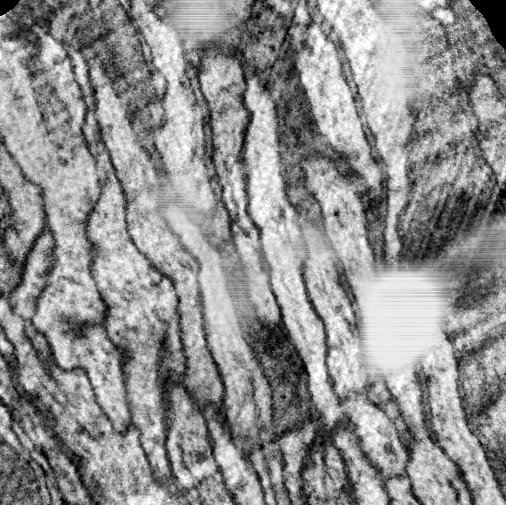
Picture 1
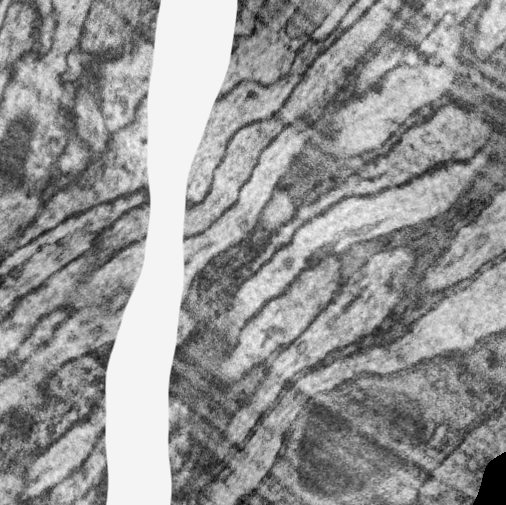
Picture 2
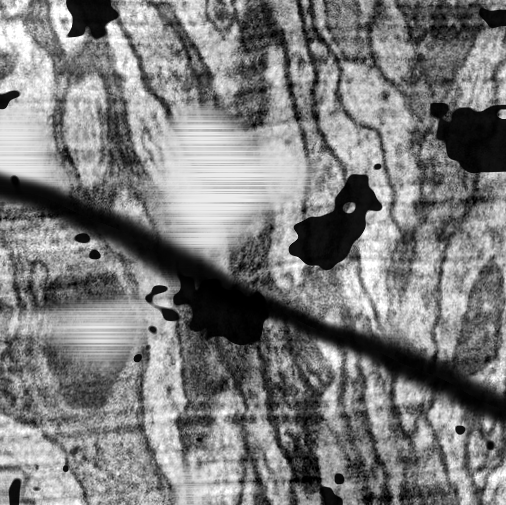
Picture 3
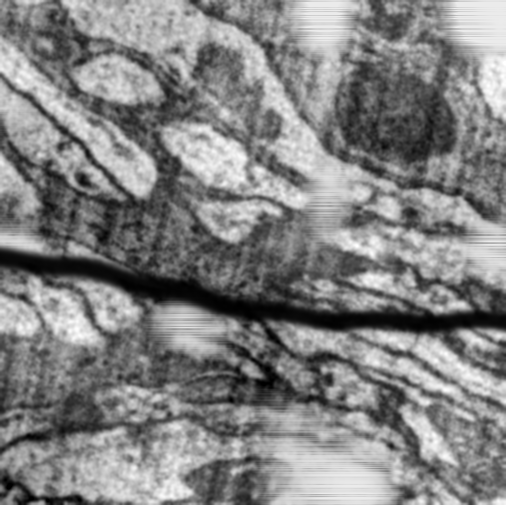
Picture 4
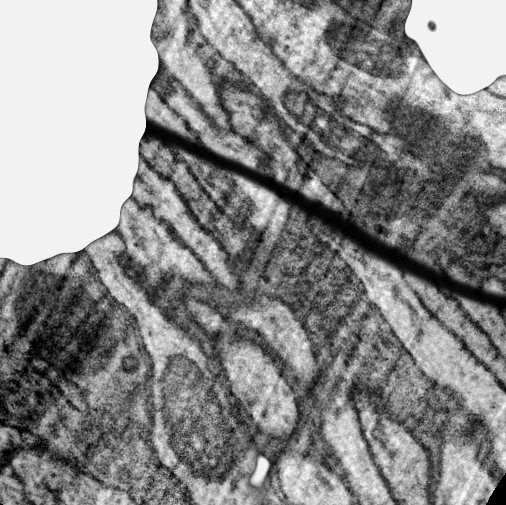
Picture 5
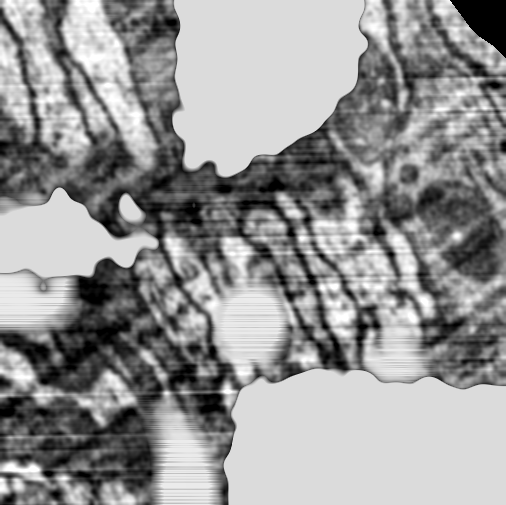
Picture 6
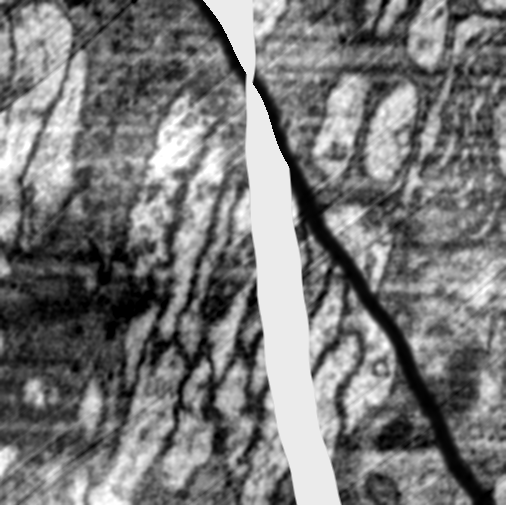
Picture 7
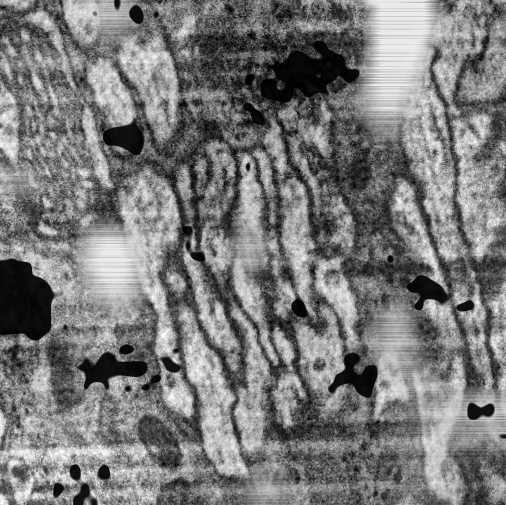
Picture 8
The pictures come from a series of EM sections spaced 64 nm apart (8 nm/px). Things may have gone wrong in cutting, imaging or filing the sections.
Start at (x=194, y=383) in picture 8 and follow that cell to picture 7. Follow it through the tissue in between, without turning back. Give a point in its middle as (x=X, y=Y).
(x=275, y=451)

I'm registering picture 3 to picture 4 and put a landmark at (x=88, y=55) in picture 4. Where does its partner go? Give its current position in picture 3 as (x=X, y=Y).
(x=68, y=65)

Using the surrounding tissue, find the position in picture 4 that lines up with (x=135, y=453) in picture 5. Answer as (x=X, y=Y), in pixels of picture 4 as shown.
(x=275, y=25)

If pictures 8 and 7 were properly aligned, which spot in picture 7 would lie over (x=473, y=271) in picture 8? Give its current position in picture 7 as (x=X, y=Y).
(x=21, y=269)

